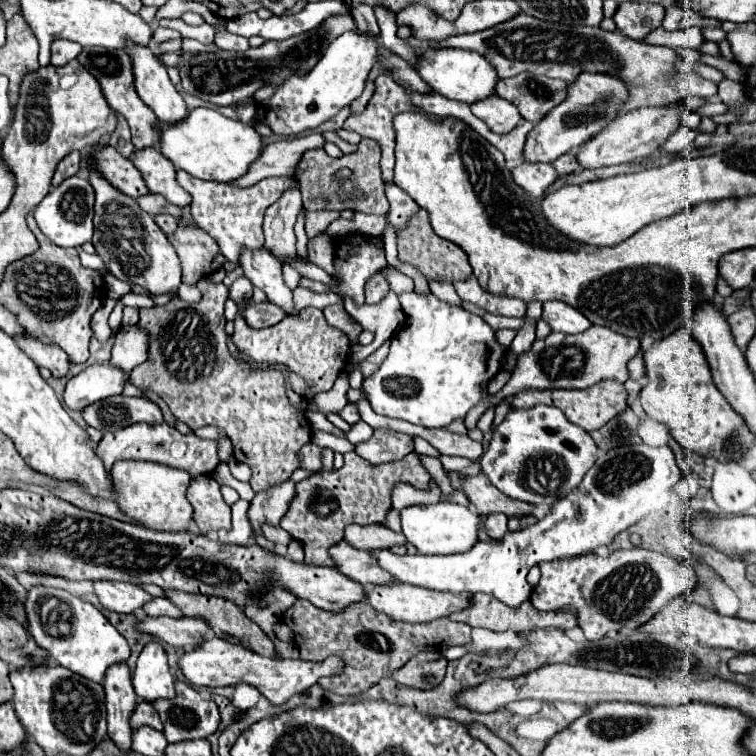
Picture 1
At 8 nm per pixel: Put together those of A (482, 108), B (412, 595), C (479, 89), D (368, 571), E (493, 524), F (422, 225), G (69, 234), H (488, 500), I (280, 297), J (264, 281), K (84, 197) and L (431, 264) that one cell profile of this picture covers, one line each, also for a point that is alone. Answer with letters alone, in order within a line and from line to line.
A
B
C
D
E
F L
G K
H
I J

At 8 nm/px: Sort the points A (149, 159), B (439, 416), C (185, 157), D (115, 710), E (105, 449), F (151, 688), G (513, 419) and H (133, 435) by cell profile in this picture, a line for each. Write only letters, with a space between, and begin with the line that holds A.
A
B
C
D
E H
F
G

